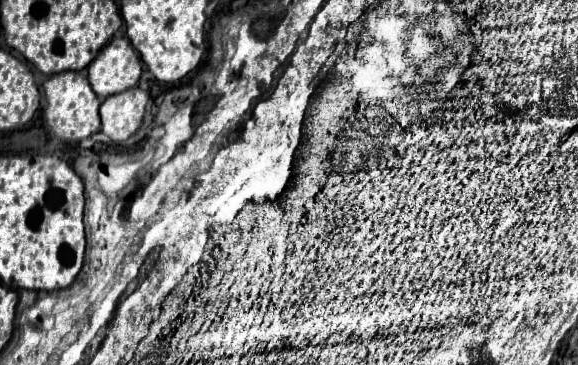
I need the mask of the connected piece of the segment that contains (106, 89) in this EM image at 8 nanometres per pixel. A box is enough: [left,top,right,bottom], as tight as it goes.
[88,38,142,98]

